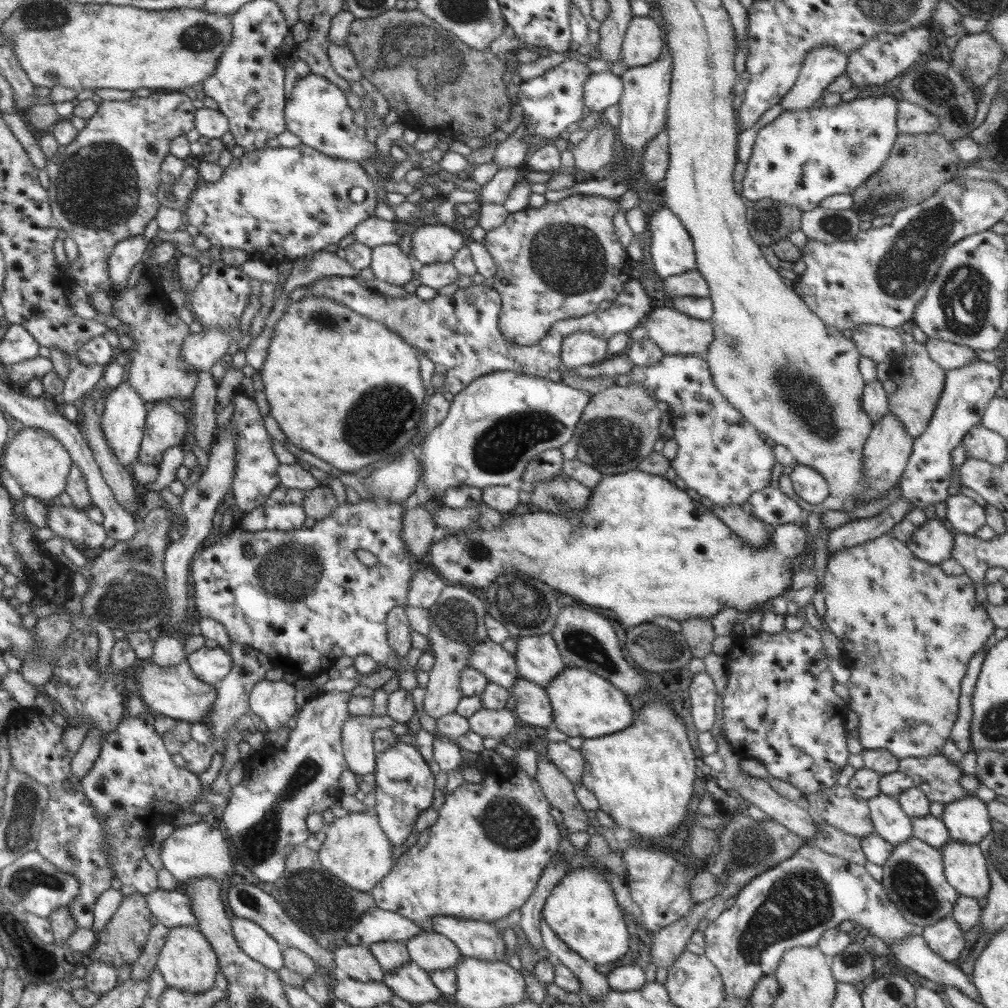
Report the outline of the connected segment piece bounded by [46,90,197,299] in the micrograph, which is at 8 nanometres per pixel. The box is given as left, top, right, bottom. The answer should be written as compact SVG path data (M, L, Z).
M155 90L148 98L134 96L126 101L97 100L98 111L88 119L86 128L77 132L76 139L71 144L60 145L55 156L47 160L46 172L48 178L52 179L47 190L51 206L50 219L77 244L78 259L69 263L67 272L75 284L84 288L89 297L98 291L109 294L111 299L118 294L109 277L108 260L118 242L142 235L146 224L157 215L161 205L157 199L161 184L160 166L170 154L172 140L186 136L195 128L197 110L193 106L193 98L193 94L187 91Z

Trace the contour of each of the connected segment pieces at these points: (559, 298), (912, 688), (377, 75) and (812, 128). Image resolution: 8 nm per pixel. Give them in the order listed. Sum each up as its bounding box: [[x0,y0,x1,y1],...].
[[482,194,633,346],[821,533,995,758],[346,8,513,143],[741,96,898,212]]

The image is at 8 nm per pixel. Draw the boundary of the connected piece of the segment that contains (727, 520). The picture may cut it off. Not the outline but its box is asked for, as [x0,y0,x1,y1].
[711,504,770,547]

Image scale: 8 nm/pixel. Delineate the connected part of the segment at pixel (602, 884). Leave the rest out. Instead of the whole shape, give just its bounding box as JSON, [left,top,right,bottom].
[542,867,628,967]

